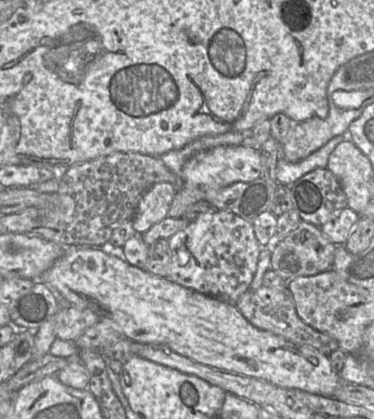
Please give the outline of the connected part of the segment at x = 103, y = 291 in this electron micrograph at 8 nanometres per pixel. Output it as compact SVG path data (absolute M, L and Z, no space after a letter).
M69 245L64 254L47 269L40 279L50 289L59 292L72 306L90 309L100 319L114 320L126 338L153 347L171 349L198 363L268 381L274 385L308 393L333 397L342 381L330 363L329 356L311 346L297 345L272 332L253 326L235 304L186 288L166 277L154 275L107 254L99 247Z

